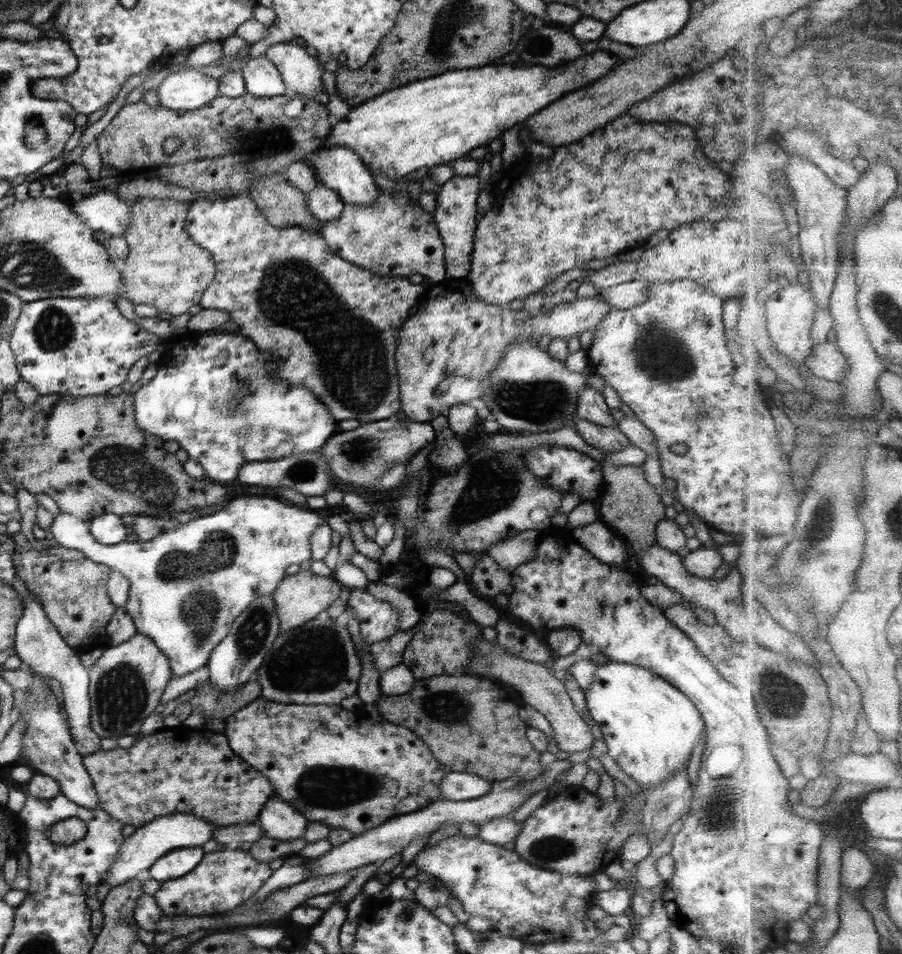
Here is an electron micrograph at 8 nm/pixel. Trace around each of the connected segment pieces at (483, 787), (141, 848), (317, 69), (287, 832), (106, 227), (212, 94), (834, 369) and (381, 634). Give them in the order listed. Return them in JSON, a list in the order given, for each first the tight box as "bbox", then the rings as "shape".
[{"bbox":[439,771,495,801],"shape":[[[450,771],[439,784],[441,800],[468,801],[488,795],[495,789],[495,783],[489,782],[469,772]]]},{"bbox":[105,813,214,886],"shape":[[[174,813],[166,816],[159,816],[148,824],[137,827],[132,836],[124,839],[124,843],[120,845],[114,863],[110,865],[110,873],[106,877],[105,884],[114,886],[122,884],[126,880],[132,880],[139,875],[146,874],[149,868],[159,858],[162,858],[168,851],[179,848],[202,847],[208,840],[212,839],[214,825],[210,824],[202,818],[194,815]]]},{"bbox":[264,44,325,99],"shape":[[[273,44],[264,56],[276,65],[289,93],[312,99],[325,91],[320,62],[306,52],[304,44]]]},{"bbox":[257,795,309,841],"shape":[[[275,795],[262,807],[257,823],[264,836],[280,841],[300,839],[309,820]]]},{"bbox":[70,189,130,236],"shape":[[[101,189],[101,192],[70,205],[93,232],[102,231],[110,236],[121,236],[130,225],[130,202],[110,191]]]},{"bbox":[155,69,221,110],"shape":[[[196,69],[168,73],[155,89],[160,105],[172,110],[196,110],[221,95],[218,81]]]},{"bbox":[805,340,852,383],"shape":[[[834,340],[817,344],[814,354],[810,354],[805,364],[805,369],[810,369],[812,374],[841,383],[852,372],[850,357],[842,352]]]},{"bbox":[348,590,401,646],"shape":[[[367,590],[351,591],[348,603],[360,620],[360,634],[368,646],[378,641],[386,641],[401,630],[397,610],[389,602],[375,598]]]}]

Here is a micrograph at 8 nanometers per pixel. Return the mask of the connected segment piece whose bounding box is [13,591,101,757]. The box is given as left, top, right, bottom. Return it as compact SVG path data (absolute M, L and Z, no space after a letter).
M27 591L26 603L22 616L18 619L15 628L14 650L23 666L29 665L30 671L43 678L60 681L62 694L64 695L64 709L68 713L68 723L71 735L74 736L75 745L79 753L84 757L100 750L99 735L96 735L90 727L91 702L89 698L89 667L80 663L80 658L70 647L63 636L60 636L54 623L50 622L46 611L42 610L42 603L38 602L32 591Z

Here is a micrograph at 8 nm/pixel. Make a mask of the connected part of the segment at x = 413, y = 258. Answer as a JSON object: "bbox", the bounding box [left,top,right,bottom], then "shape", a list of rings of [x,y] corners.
{"bbox":[318,189,445,283],"shape":[[[380,189],[379,198],[370,206],[343,204],[341,216],[334,222],[322,223],[318,231],[322,239],[329,245],[332,253],[348,262],[371,270],[380,276],[402,276],[407,278],[412,274],[426,276],[430,283],[440,282],[445,276],[445,247],[440,237],[433,216],[418,204],[416,192],[404,192],[394,196]]]}

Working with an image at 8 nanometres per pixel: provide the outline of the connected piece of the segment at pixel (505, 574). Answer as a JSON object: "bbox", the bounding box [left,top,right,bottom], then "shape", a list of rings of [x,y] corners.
{"bbox":[469,551,514,596],"shape":[[[486,551],[474,552],[478,553],[478,560],[472,569],[469,579],[478,589],[478,594],[493,596],[500,593],[506,595],[514,589],[512,584],[512,570],[504,570],[500,568],[500,564],[494,560]]]}

